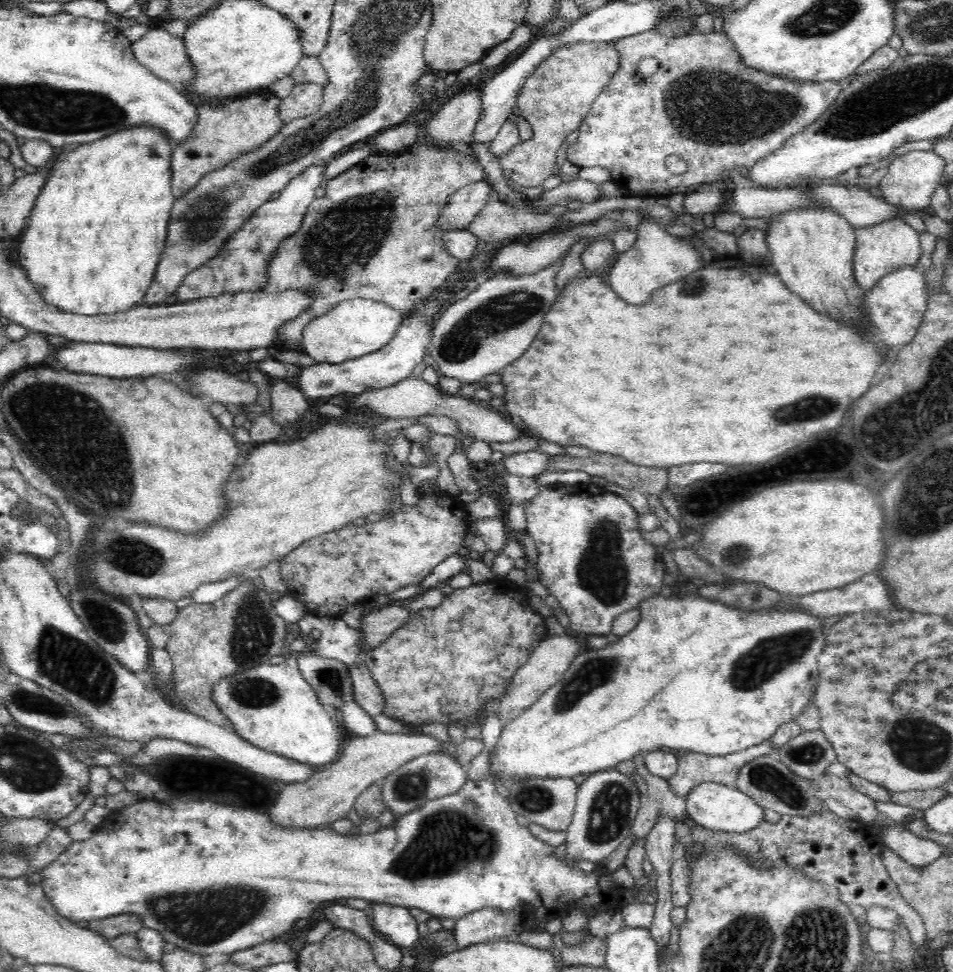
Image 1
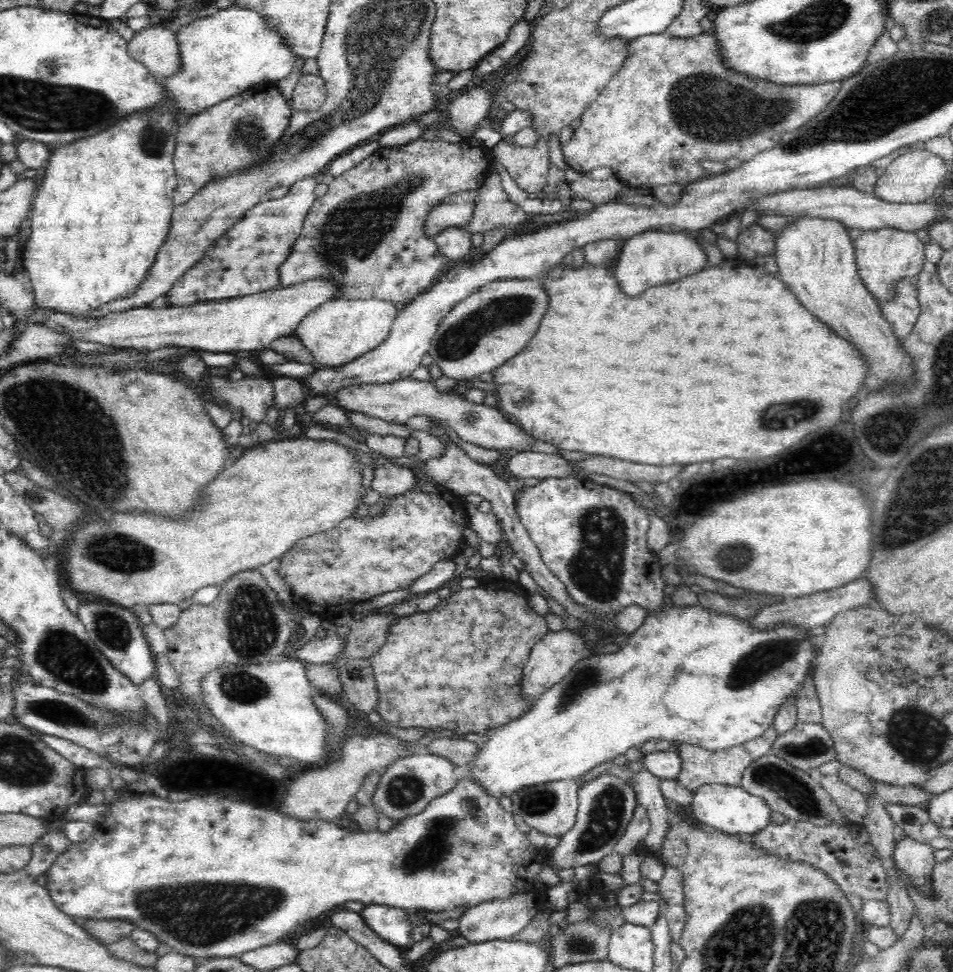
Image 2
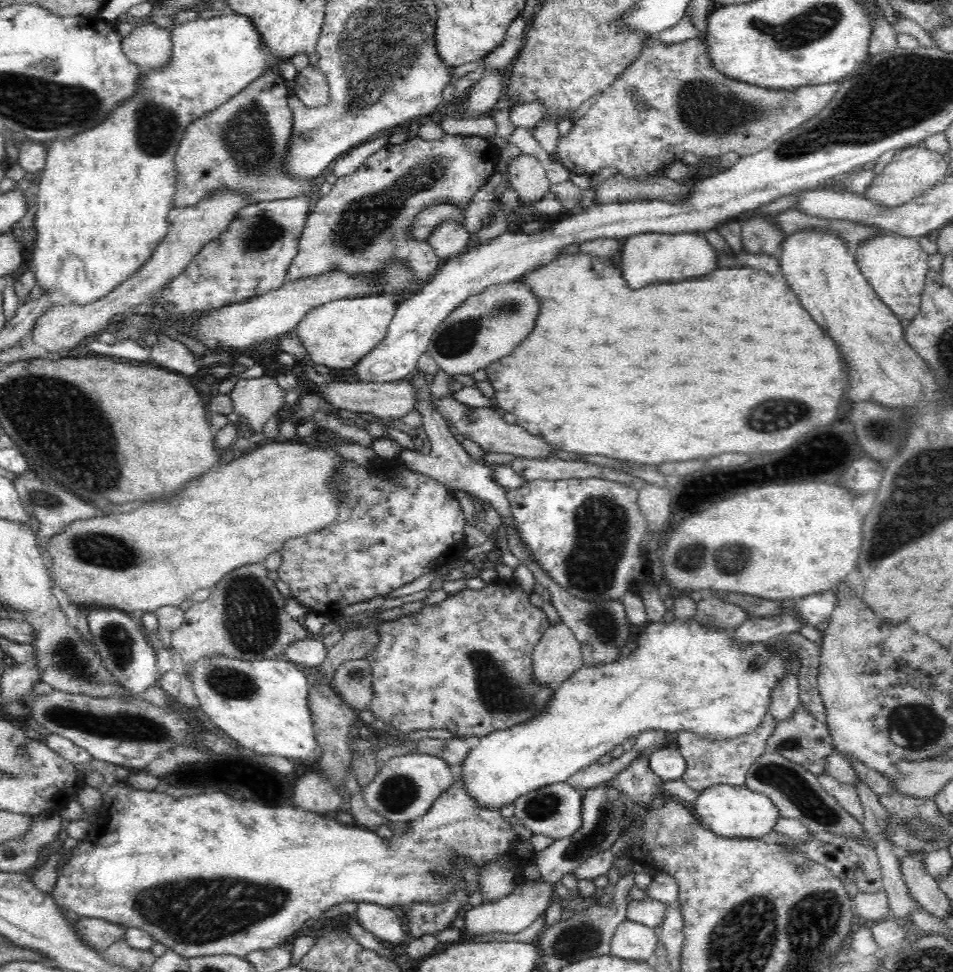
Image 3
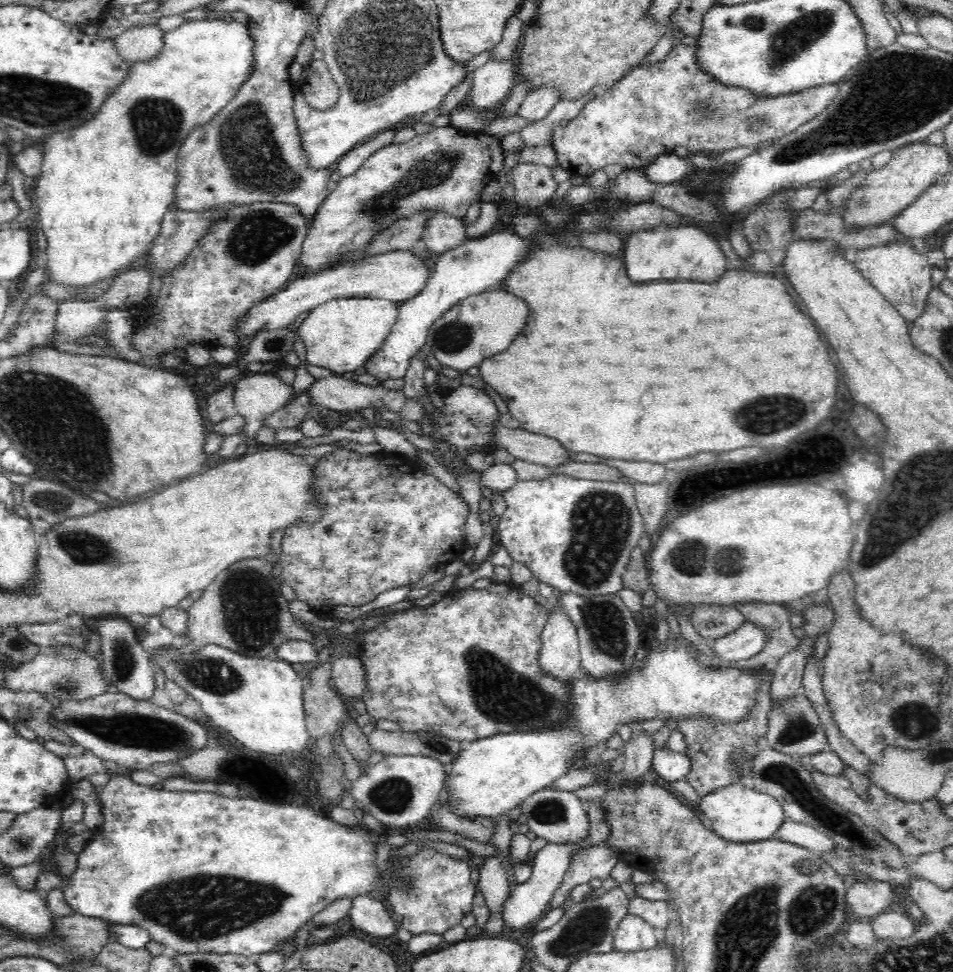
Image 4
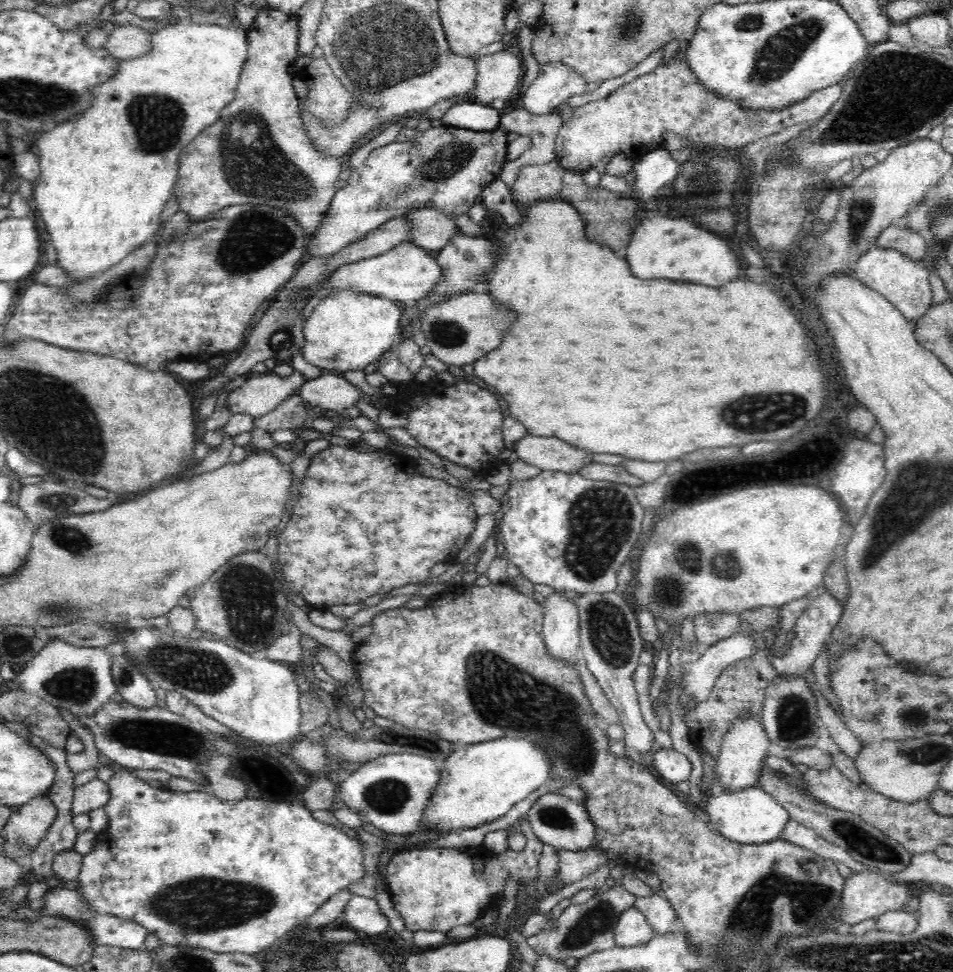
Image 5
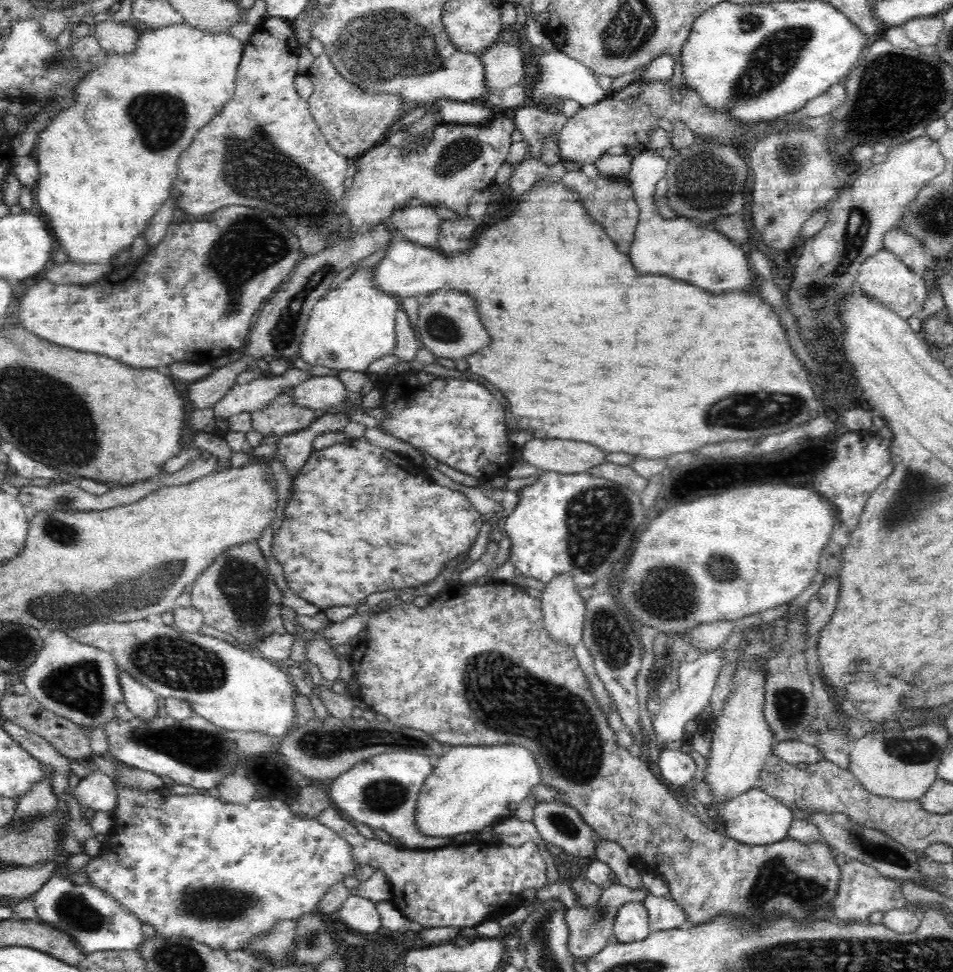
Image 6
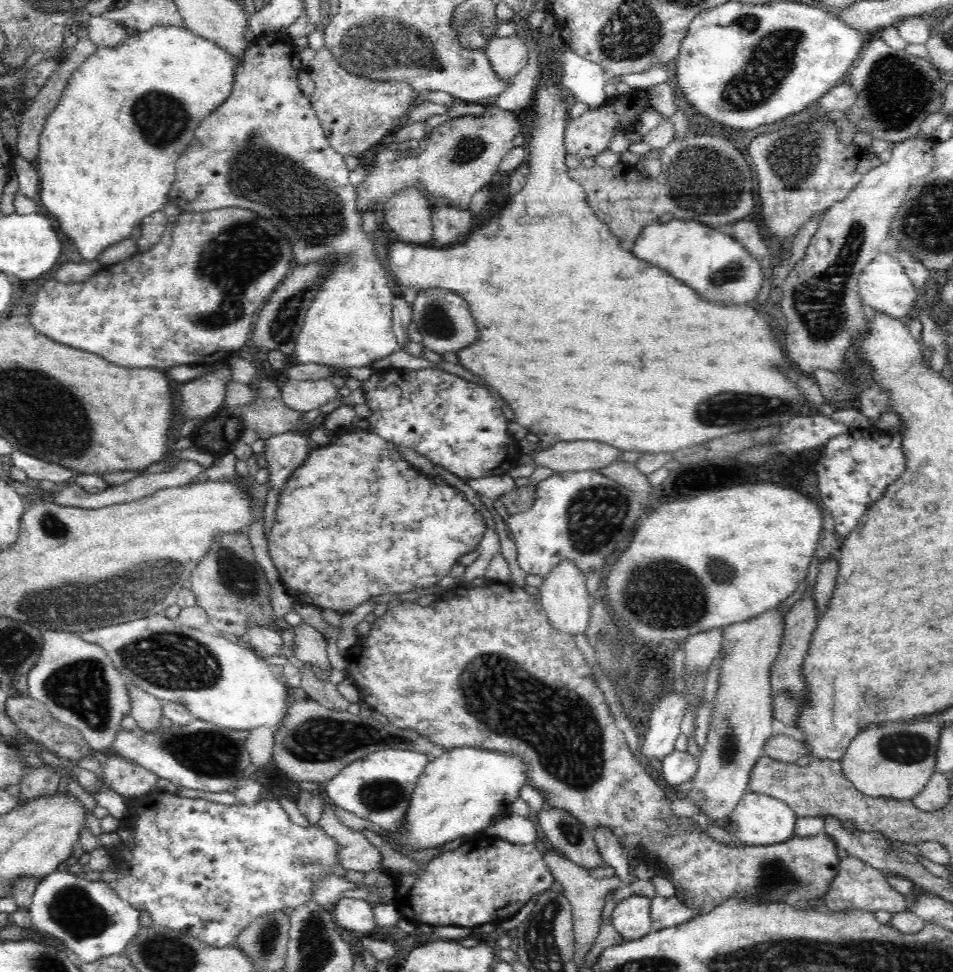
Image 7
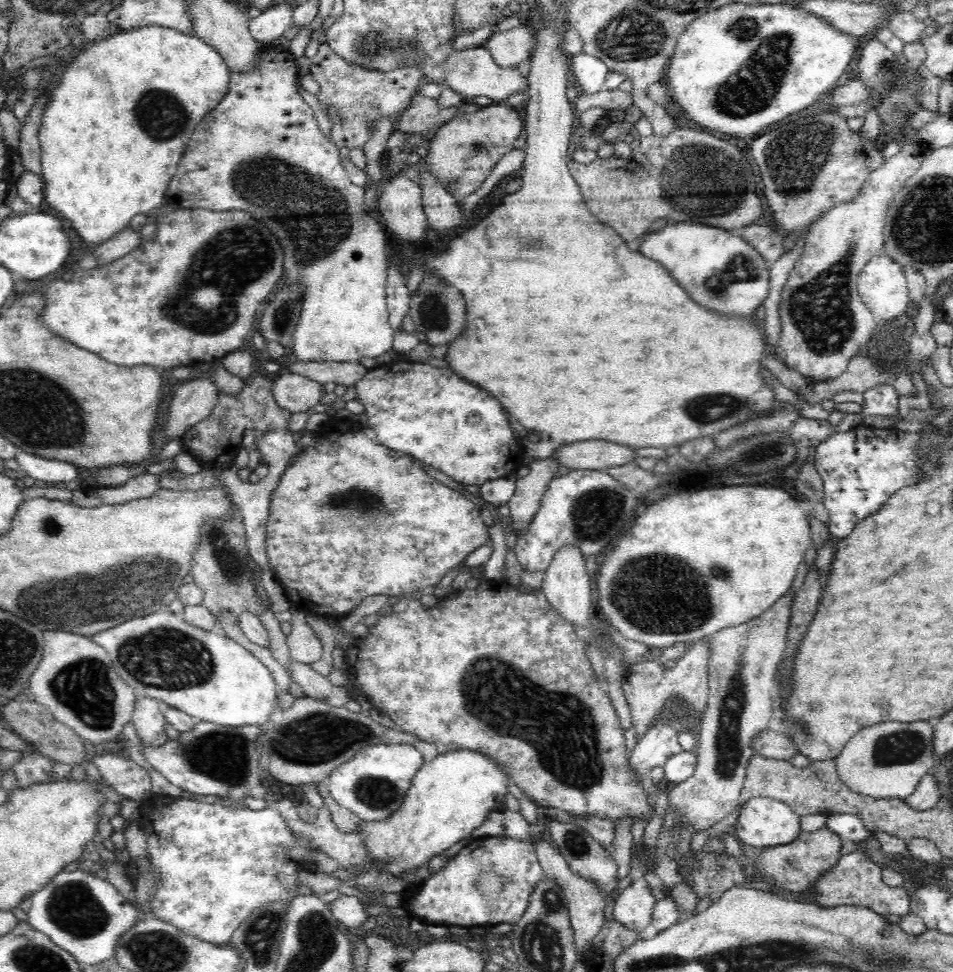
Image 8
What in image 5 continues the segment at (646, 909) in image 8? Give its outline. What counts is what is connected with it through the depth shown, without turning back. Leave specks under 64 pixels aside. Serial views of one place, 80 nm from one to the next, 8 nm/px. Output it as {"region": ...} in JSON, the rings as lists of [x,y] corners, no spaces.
{"region":[[[630,906],[618,918],[615,928],[615,946],[629,948],[648,944],[654,938],[653,928],[637,908]]]}

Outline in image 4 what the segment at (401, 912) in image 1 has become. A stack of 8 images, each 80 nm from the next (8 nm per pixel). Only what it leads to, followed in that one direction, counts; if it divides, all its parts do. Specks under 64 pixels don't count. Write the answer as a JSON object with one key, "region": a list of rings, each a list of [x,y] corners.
{"region":[[[358,896],[353,899],[348,916],[352,926],[374,934],[378,938],[390,938],[397,934],[396,920],[390,915],[382,901],[368,896]]]}

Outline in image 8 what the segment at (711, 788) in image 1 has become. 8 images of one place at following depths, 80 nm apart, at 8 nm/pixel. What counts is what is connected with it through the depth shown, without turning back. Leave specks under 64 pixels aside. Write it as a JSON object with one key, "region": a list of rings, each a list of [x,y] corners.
{"region":[[[762,796],[746,799],[739,808],[738,824],[733,834],[741,844],[759,848],[792,842],[801,833],[800,815],[785,802]]]}

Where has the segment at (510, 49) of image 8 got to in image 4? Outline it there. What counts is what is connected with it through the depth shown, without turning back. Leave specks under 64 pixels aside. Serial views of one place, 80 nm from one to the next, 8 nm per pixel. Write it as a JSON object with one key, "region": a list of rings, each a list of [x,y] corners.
{"region":[[[490,59],[485,65],[476,69],[470,89],[470,104],[474,108],[486,109],[504,102],[510,92],[516,76],[516,59],[509,61]]]}

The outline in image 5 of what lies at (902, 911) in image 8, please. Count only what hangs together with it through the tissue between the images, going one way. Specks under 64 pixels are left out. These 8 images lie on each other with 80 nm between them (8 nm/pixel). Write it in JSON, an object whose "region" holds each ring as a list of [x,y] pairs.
{"region":[[[865,868],[859,872],[853,872],[845,879],[840,900],[839,914],[842,922],[850,925],[876,918],[890,910],[902,910],[908,900],[907,884],[890,882],[876,872],[876,869]]]}

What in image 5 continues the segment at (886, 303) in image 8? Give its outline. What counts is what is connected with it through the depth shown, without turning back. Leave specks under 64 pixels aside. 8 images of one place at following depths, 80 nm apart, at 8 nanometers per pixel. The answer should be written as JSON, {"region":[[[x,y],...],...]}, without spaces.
{"region":[[[870,247],[858,257],[854,275],[870,289],[886,297],[910,321],[919,319],[932,304],[932,289],[929,276],[932,274],[923,262],[909,260],[906,254],[896,249]]]}

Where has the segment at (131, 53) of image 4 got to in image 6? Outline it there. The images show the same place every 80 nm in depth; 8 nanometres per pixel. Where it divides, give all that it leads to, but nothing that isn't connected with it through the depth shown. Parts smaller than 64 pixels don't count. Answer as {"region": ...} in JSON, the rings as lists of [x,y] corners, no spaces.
{"region":[[[100,17],[90,19],[94,21],[100,49],[105,54],[131,54],[137,50],[138,39],[141,38],[141,30],[134,24],[116,24],[111,18]]]}

